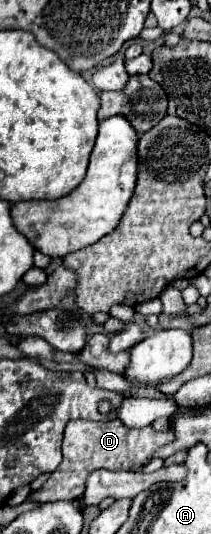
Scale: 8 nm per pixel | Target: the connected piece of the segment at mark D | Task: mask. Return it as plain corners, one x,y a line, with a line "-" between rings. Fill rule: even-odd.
75,419
65,427
65,439
63,439
63,461
59,467
51,473
49,481
39,489
29,493
29,501
35,503
53,503
61,499
75,501
83,495
85,489
85,477
93,469
123,469
129,471
133,465
141,463
143,467
151,461
153,453
173,441
173,429
167,431
155,431
153,427
143,429
127,429
119,419
113,421
87,421
87,419

